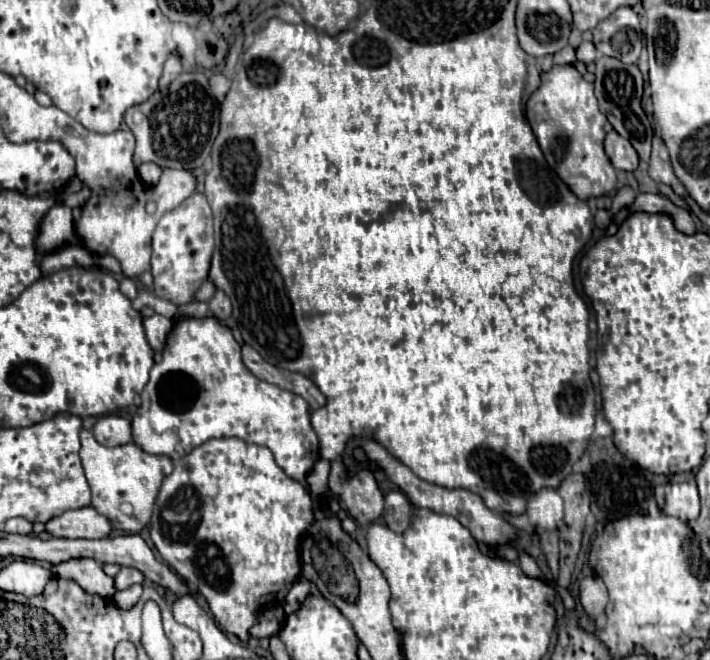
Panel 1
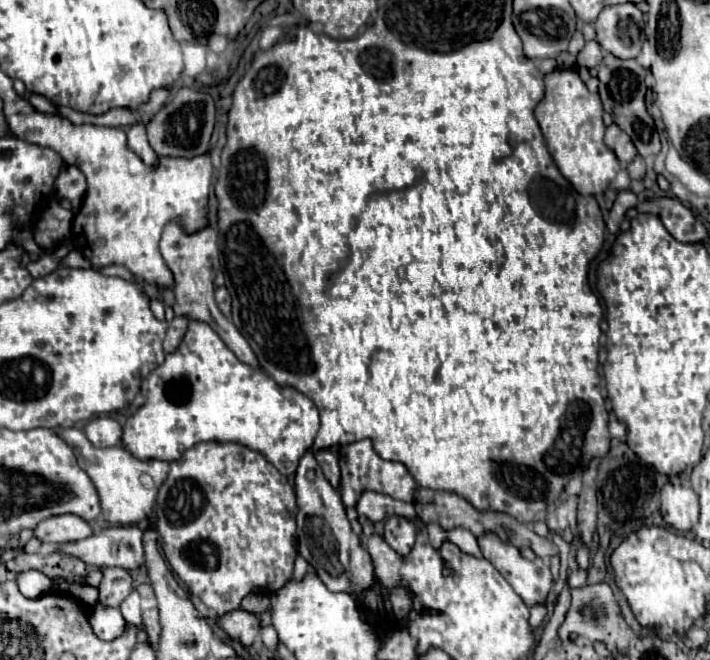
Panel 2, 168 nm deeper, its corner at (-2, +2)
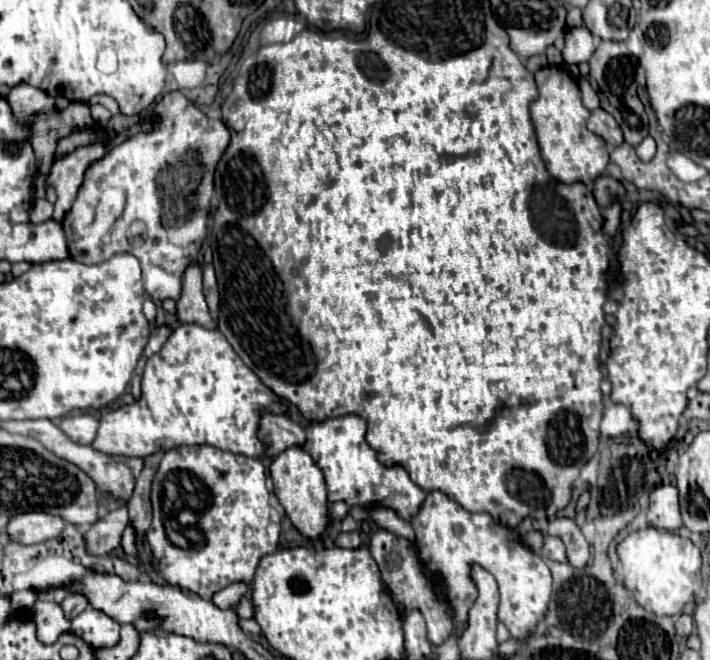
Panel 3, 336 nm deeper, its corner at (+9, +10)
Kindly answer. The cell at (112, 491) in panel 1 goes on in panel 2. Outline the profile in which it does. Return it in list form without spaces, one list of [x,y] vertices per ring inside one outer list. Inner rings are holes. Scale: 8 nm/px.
[[[59,426],[53,428],[57,432],[57,436],[61,436],[75,452],[75,458],[79,462],[79,466],[89,474],[89,478],[93,480],[97,492],[99,492],[99,500],[101,500],[101,510],[103,510],[103,518],[111,524],[137,524],[141,520],[147,518],[147,514],[151,512],[153,504],[155,504],[155,496],[159,486],[163,484],[163,480],[167,478],[169,472],[169,464],[161,462],[161,460],[137,460],[135,456],[131,456],[123,444],[111,446],[111,448],[95,448],[83,434],[83,430],[71,428],[71,426]],[[147,474],[153,480],[153,488],[145,488],[141,482],[141,476]]]

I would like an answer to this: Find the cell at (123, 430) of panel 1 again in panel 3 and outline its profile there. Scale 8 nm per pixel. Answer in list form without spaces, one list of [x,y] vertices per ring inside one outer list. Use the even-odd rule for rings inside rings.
[[[76,414],[76,416],[66,416],[60,420],[60,428],[64,428],[64,432],[68,432],[70,440],[76,440],[78,444],[92,444],[98,432],[98,420],[88,414]]]

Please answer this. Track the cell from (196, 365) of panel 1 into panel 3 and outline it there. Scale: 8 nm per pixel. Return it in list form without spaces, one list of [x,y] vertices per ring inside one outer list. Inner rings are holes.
[[[180,324],[166,340],[160,352],[148,358],[142,374],[142,396],[130,406],[112,410],[100,418],[100,428],[94,448],[100,452],[112,452],[118,456],[152,456],[156,452],[168,452],[182,444],[210,444],[220,450],[236,452],[250,458],[264,458],[266,444],[258,438],[260,420],[264,414],[284,414],[282,400],[262,384],[262,380],[240,360],[228,340],[218,330],[206,330],[198,324]]]

